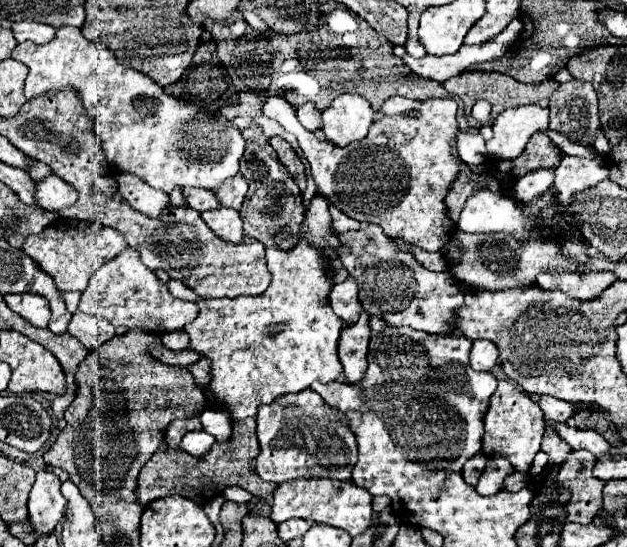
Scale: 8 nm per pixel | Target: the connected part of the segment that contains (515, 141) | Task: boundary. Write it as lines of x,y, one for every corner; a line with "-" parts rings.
538,105
510,107
502,111
492,125
492,139
486,141
486,151
494,159
514,159
522,153
528,139
548,127
548,109

